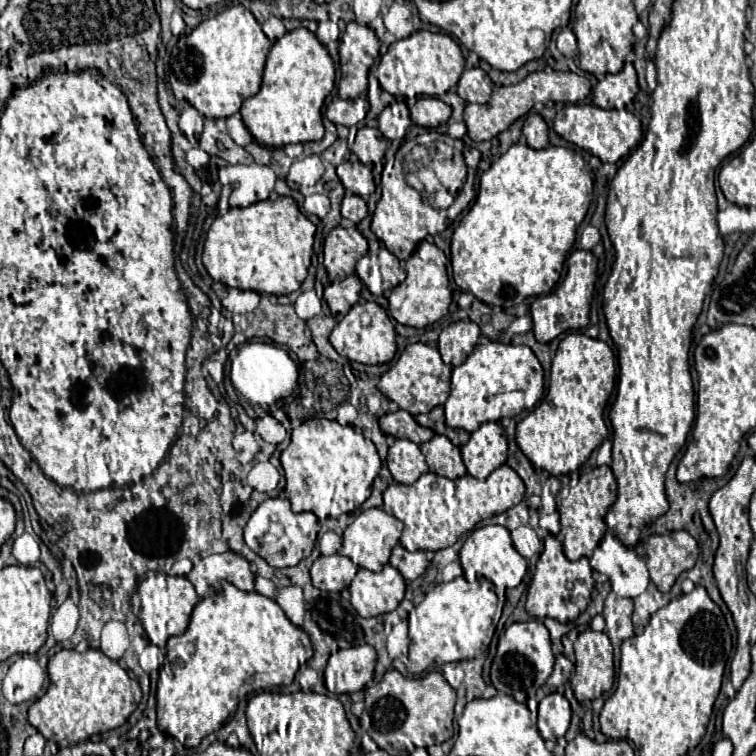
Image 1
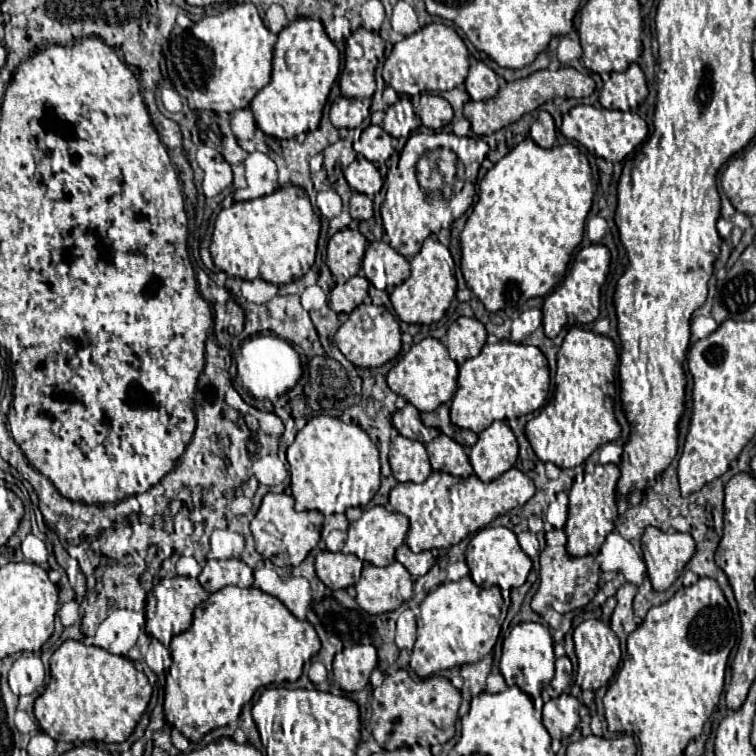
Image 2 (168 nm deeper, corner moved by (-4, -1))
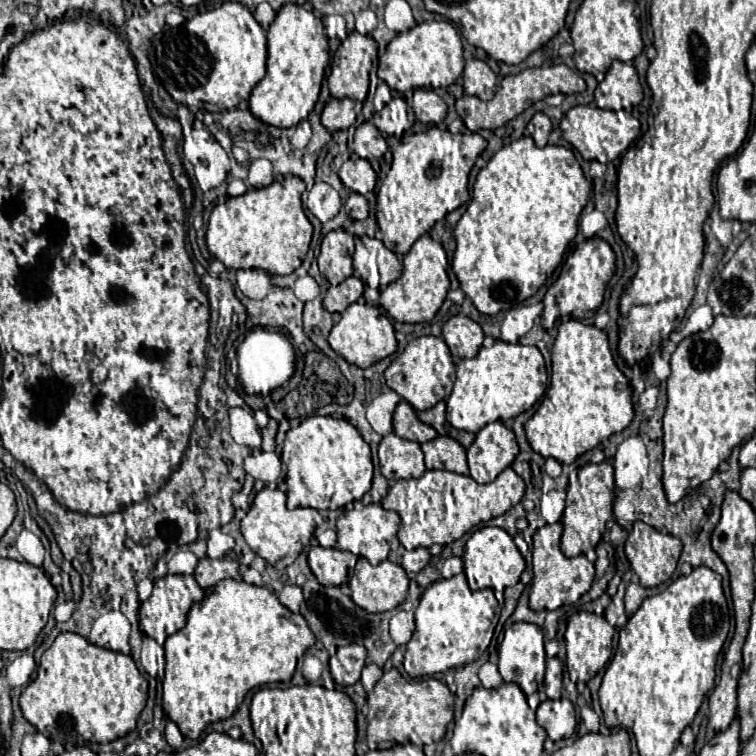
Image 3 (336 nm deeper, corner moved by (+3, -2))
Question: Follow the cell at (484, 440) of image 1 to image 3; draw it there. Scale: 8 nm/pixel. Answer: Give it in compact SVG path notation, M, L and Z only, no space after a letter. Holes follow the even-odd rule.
M493 421L485 425L477 435L473 445L467 449L467 461L471 477L477 483L491 483L495 477L511 467L517 457L519 447L511 429L507 429L501 421Z

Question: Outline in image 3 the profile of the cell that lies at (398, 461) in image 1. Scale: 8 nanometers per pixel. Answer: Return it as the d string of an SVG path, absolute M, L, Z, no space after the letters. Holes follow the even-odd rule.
M389 433L379 443L381 473L389 481L421 477L427 469L423 463L423 451L417 441L407 441Z

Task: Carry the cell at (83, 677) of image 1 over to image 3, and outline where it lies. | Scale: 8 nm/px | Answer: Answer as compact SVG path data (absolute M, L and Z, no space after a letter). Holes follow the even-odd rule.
M61 633L43 653L37 677L21 693L23 717L47 739L111 743L135 729L147 701L147 679L129 655L105 651L77 633Z

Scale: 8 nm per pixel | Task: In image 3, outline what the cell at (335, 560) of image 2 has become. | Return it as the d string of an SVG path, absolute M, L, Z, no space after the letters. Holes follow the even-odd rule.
M311 547L309 551L309 567L315 575L315 579L325 587L339 587L349 581L351 569L354 569L358 557L351 555L349 551L341 549L323 549L323 547Z

